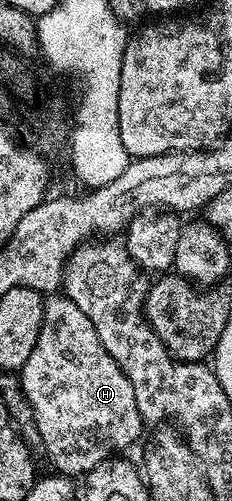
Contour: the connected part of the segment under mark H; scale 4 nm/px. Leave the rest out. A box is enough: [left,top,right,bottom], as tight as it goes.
[19,292,143,476]

